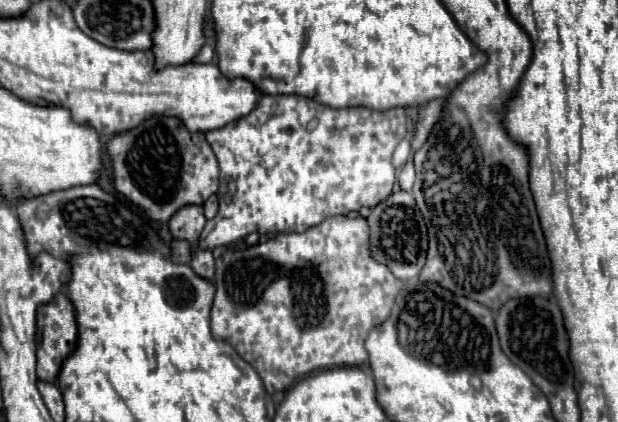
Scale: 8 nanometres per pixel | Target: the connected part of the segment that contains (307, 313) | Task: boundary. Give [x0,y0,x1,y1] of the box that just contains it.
[211,216,405,394]

